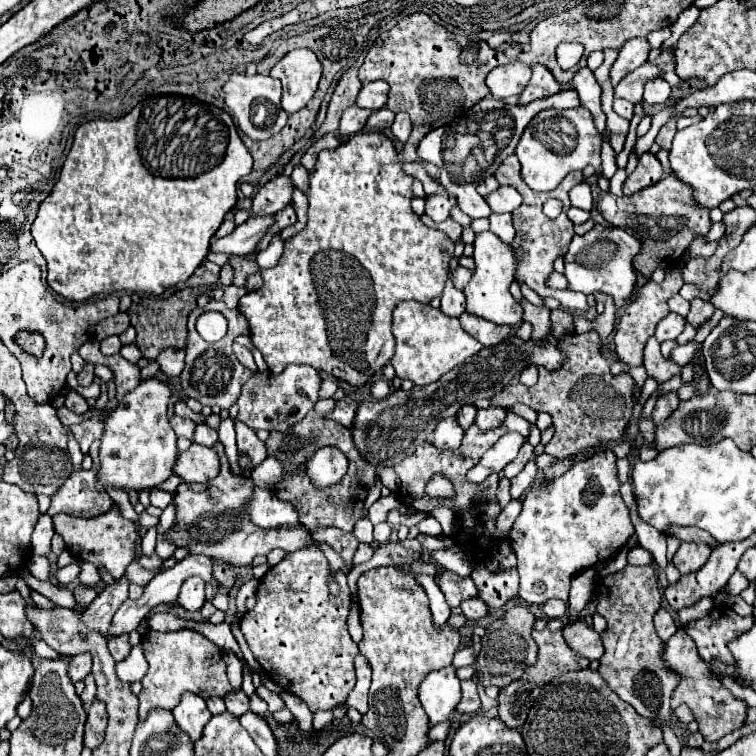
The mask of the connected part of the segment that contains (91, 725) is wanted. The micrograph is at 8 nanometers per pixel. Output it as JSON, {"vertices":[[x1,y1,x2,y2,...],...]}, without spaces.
{"vertices":[[96,700,88,708,88,718,84,726,84,746,94,750,104,740,104,730,106,730,106,706,104,702]]}

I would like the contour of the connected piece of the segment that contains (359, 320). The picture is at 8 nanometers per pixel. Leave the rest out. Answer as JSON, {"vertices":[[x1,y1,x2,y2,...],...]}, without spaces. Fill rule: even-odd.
{"vertices":[[368,130,358,132,356,136,352,136,348,142,340,144,338,148,322,150,318,154,316,166,314,166,310,180,308,180,308,192,306,192,306,196,308,196,308,224,296,236,292,236,284,242,284,252,282,252,282,256,274,268,260,270,262,280,264,280,262,288,244,294,240,298,240,304,238,304,238,310,250,322,250,338,252,338,254,346,262,352,262,358,266,360,270,372,280,374,288,364,308,364,316,370,328,372,334,378,348,382,352,386,364,386,370,382,370,378,378,370,382,370,390,362,390,358,394,354,394,342,392,342,392,330,390,330,392,306,396,306,396,302,400,302,400,300,432,300,432,298,438,298,442,294,442,288,444,288,444,282,448,276,448,262,454,256,454,242,444,232,424,226,424,222,412,212,412,208,410,208,410,200,414,198,412,180,414,178,402,170,402,162,398,160,394,140,390,140,384,132,368,132],[356,280,360,282,358,284,358,288,362,288,360,292,358,290,352,292,352,284]]}

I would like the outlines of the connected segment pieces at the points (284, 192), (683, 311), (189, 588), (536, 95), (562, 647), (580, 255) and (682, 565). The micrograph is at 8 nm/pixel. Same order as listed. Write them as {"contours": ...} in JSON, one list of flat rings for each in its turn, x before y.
{"contours":[[[276,176,266,182,254,196,250,216,270,216,280,212,292,200,294,184,288,176]],[[680,294,672,296,670,302,668,302,668,306,670,306,670,312,676,312,676,314,680,314,680,316,686,316,688,310,690,310,690,302,684,300]],[[188,578,182,588,180,588,180,594,178,594,178,600,176,604,182,606,184,610,188,612,196,612,204,606,206,602,206,596,204,596,204,580,202,578]],[[534,64,532,66,532,78,528,82,528,86,524,88,524,92,520,94,518,104,530,104,532,100,540,100,546,96,552,96,556,92,560,92,560,84,554,80,554,76,550,74,550,70,546,70,546,66]],[[548,628,546,630,540,630,540,632,532,632,532,638,538,646,538,658,536,662,526,668,526,674,522,674,522,678,514,680,512,684,508,684,506,688,500,690,500,696,498,696,498,710,500,710,500,720,508,726,508,728,520,728,524,724,524,718,532,706,532,702,536,700,536,696,540,694,542,686,548,684,552,678,564,674,564,672,570,672,570,670,580,670,580,668,588,668,590,660,586,658,580,658,564,640,562,632,550,632]],[[594,226,584,236,574,236,568,252,564,254,564,276,568,278,568,290,576,290,582,294,604,292,610,294,616,302,616,308,622,308,630,302,636,272,632,270,632,258,640,252,640,242,616,228]],[[682,542,680,548,676,550,672,562,680,570,680,574,690,574,700,570,704,562,708,560,712,548,706,544,696,544,696,542]]]}

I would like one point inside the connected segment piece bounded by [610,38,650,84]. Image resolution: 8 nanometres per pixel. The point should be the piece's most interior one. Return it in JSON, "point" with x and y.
{"point":[635,52]}

